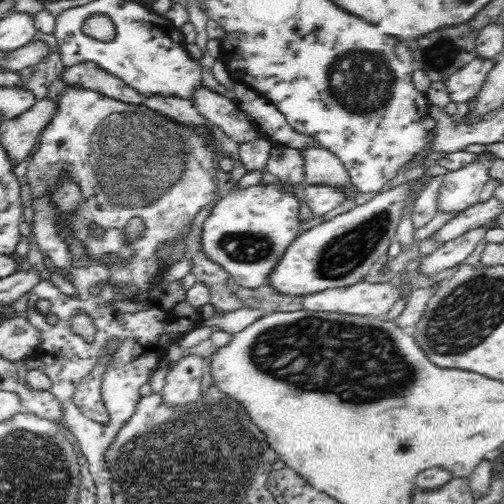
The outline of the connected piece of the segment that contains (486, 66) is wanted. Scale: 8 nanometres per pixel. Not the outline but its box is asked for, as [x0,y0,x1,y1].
[444,59,493,102]

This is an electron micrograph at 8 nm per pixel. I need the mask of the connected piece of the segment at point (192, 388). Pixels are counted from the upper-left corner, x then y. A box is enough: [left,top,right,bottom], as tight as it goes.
[162,354,208,402]

